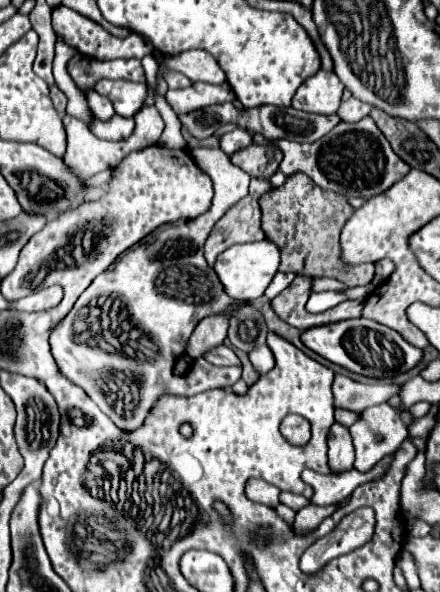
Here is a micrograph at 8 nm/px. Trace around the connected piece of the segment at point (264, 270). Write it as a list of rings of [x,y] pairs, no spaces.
[[[264,239],[264,241],[256,241],[256,243],[232,245],[230,249],[222,251],[216,257],[214,271],[220,277],[224,289],[230,297],[240,299],[240,301],[252,301],[256,297],[264,295],[266,287],[270,285],[270,281],[274,279],[274,275],[278,271],[278,265],[280,265],[280,249],[272,241]]]

